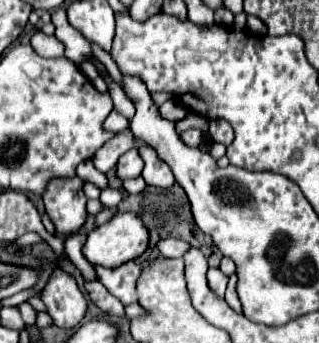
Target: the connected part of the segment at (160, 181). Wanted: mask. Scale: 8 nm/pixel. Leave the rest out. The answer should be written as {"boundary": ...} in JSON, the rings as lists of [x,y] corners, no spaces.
{"boundary":[[[141,144],[137,150],[139,150],[139,154],[141,154],[143,162],[145,162],[143,172],[141,172],[141,176],[145,178],[145,182],[147,182],[149,186],[157,186],[157,188],[169,188],[169,186],[173,186],[173,182],[175,182],[173,172],[171,172],[171,168],[157,156],[157,152],[155,152],[151,146],[147,146],[147,144]]]}

